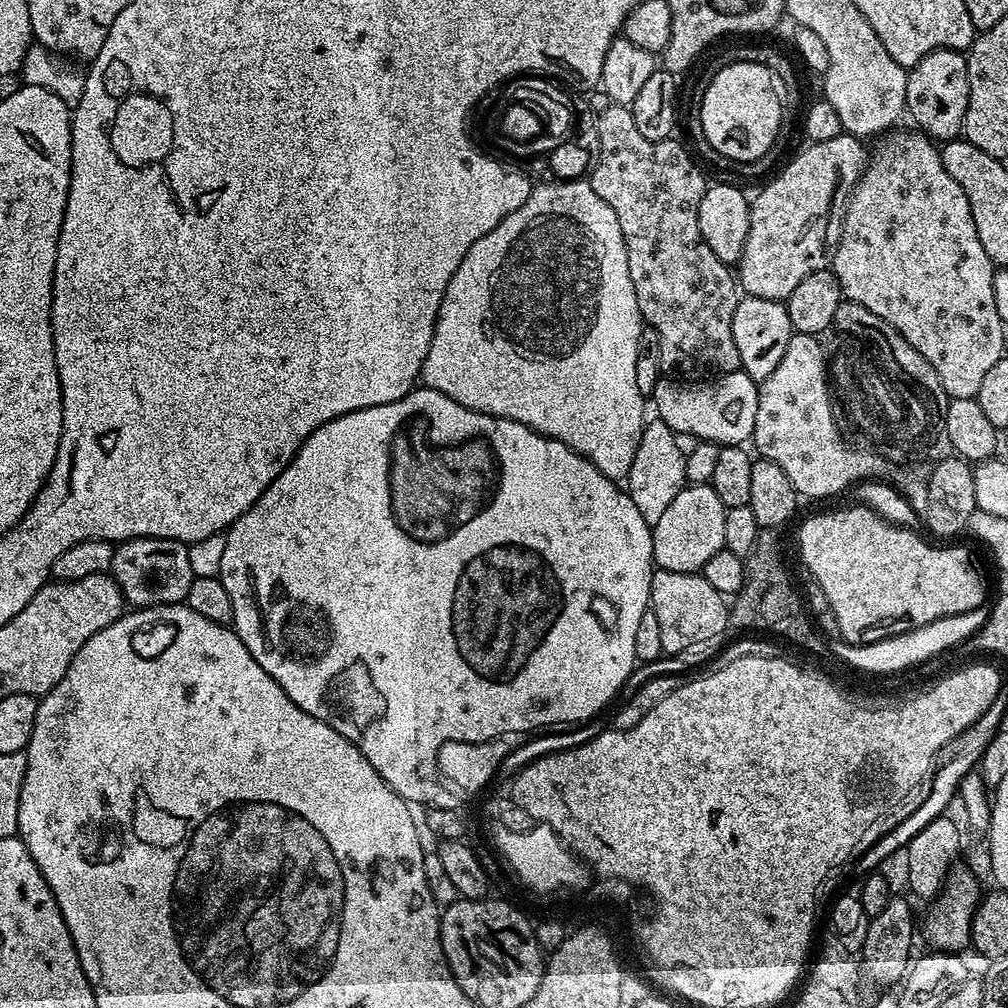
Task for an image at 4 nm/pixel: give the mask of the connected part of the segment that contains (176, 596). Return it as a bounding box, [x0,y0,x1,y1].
[110,538,192,609]

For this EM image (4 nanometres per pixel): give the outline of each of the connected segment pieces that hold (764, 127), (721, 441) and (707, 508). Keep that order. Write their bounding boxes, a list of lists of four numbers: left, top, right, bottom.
[[700,61,782,163],[650,370,759,446],[652,484,726,572]]

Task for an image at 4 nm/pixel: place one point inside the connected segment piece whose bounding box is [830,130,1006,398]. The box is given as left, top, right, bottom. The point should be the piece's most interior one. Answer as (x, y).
(909, 251)

